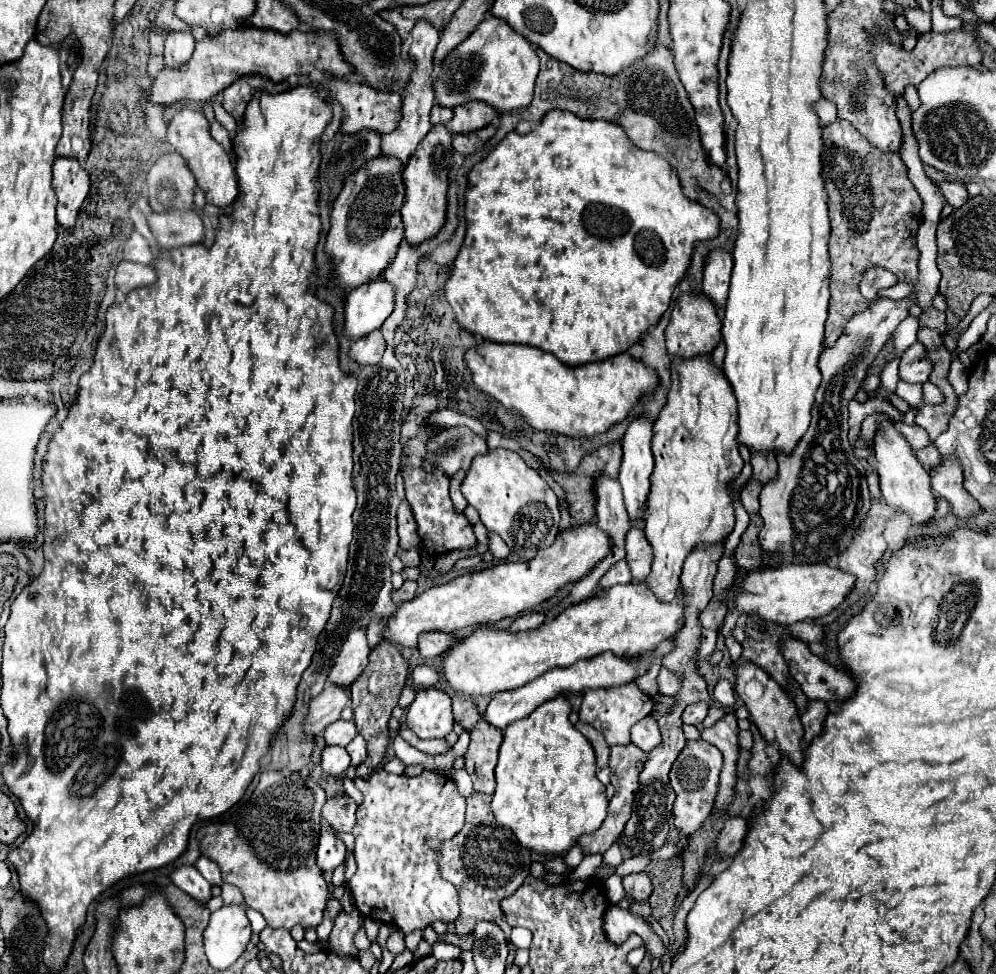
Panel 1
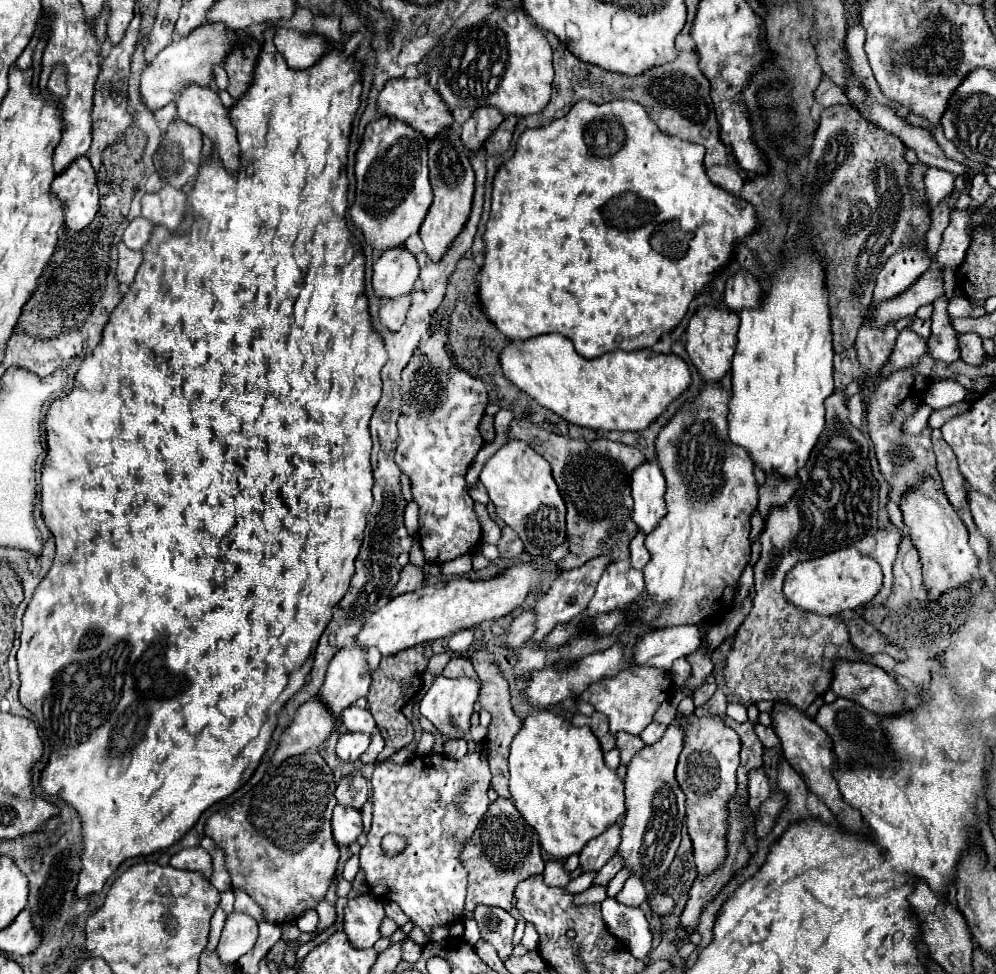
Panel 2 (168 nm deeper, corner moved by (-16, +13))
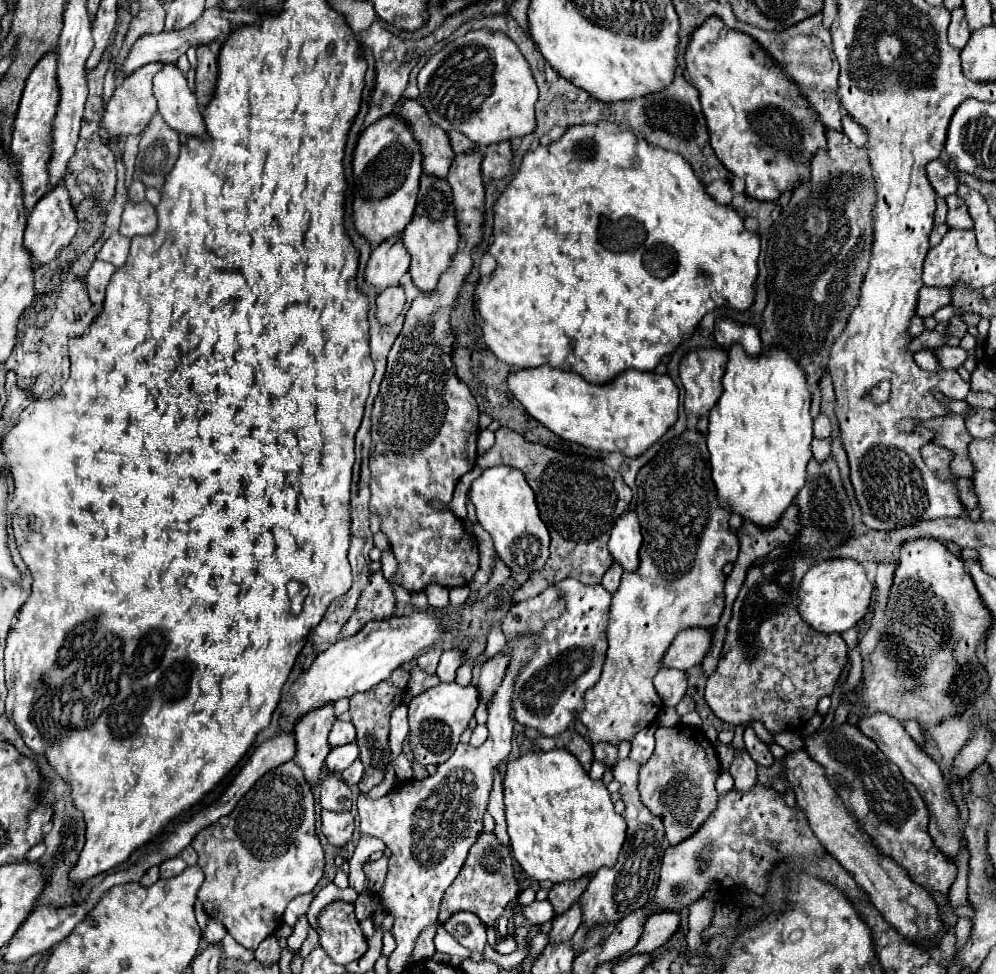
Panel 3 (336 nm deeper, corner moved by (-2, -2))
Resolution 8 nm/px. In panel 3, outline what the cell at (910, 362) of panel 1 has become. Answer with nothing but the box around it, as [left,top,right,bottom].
[932,345,968,369]

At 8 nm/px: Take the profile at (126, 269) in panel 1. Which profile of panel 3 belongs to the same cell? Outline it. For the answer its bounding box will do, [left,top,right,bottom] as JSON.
[86,261,116,303]

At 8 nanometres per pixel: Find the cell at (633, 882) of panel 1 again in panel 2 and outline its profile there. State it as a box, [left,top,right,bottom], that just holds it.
[650,890,674,916]

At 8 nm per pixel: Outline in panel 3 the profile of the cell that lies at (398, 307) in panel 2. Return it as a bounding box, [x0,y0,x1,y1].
[376,287,404,325]

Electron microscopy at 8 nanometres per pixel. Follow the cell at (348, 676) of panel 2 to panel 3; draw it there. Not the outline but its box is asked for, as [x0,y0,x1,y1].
[294,703,334,785]

